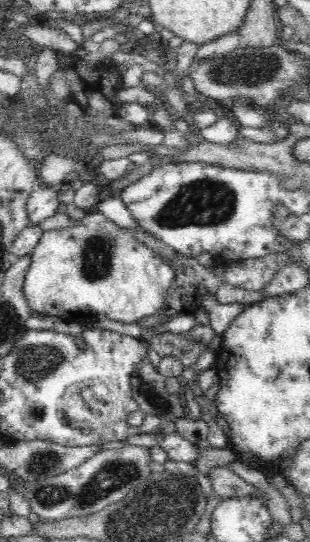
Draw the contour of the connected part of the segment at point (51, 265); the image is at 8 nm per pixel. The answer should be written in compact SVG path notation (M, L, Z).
M88 211L77 225L44 232L32 251L32 263L27 271L23 292L31 313L60 317L68 322L113 319L136 323L143 317L155 315L166 304L166 293L177 279L173 267L153 249L133 238L131 229L121 228L99 211Z

